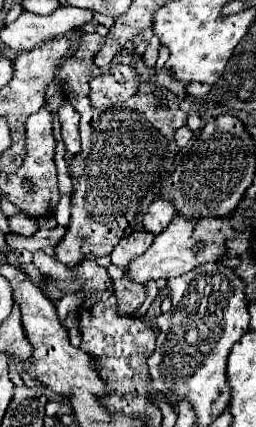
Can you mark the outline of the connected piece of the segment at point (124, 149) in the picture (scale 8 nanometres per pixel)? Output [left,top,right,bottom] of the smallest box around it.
[56,31,186,265]

